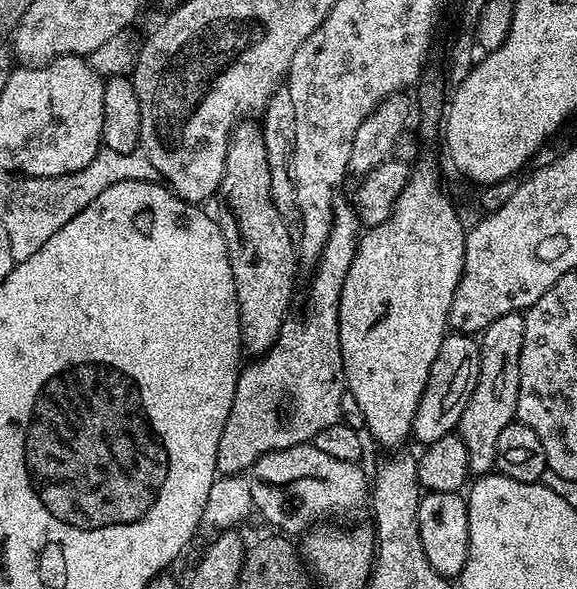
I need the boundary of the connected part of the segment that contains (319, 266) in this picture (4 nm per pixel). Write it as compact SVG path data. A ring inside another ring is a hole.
M343 198L337 199L332 205L330 238L326 238L326 246L315 261L316 273L308 284L308 301L304 304L304 313L285 320L271 350L253 359L253 364L245 363L240 369L240 377L234 390L234 402L230 406L222 438L218 442L216 470L220 476L247 473L254 466L254 462L258 462L258 458L262 458L267 452L277 452L282 448L315 441L318 430L326 430L326 426L341 423L342 394L346 385L340 345L340 299L342 286L346 282L350 262L354 262L356 245L360 243L361 235L362 225L355 207L349 201L347 204Z

